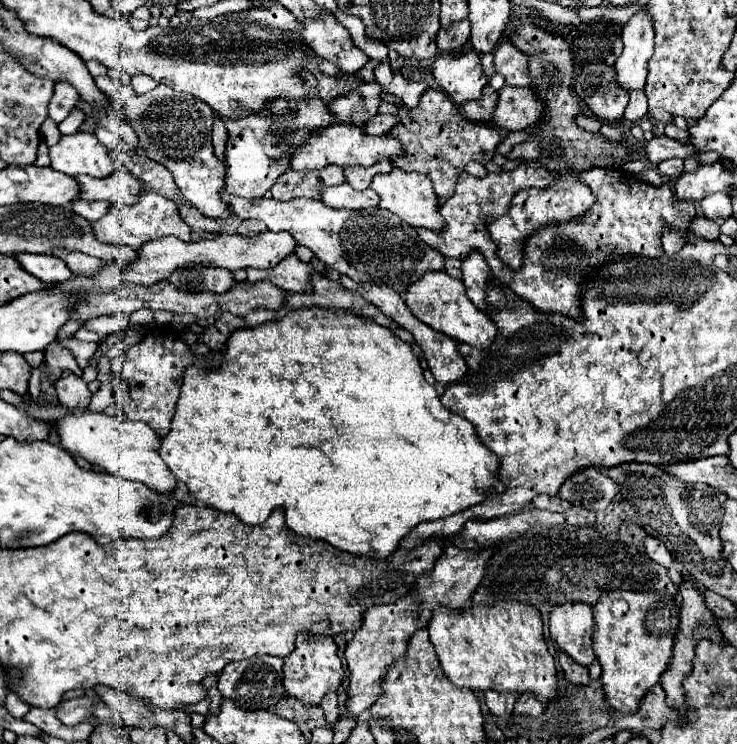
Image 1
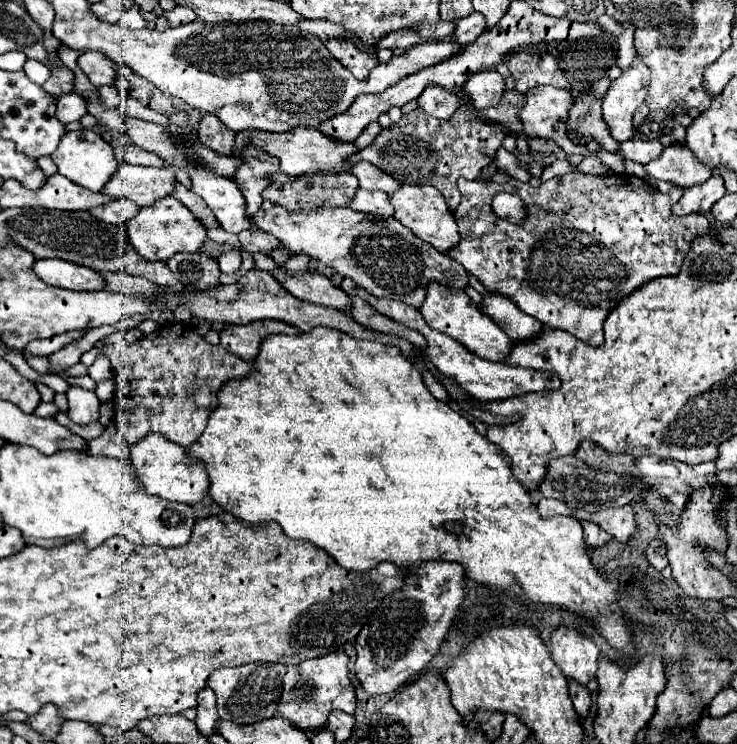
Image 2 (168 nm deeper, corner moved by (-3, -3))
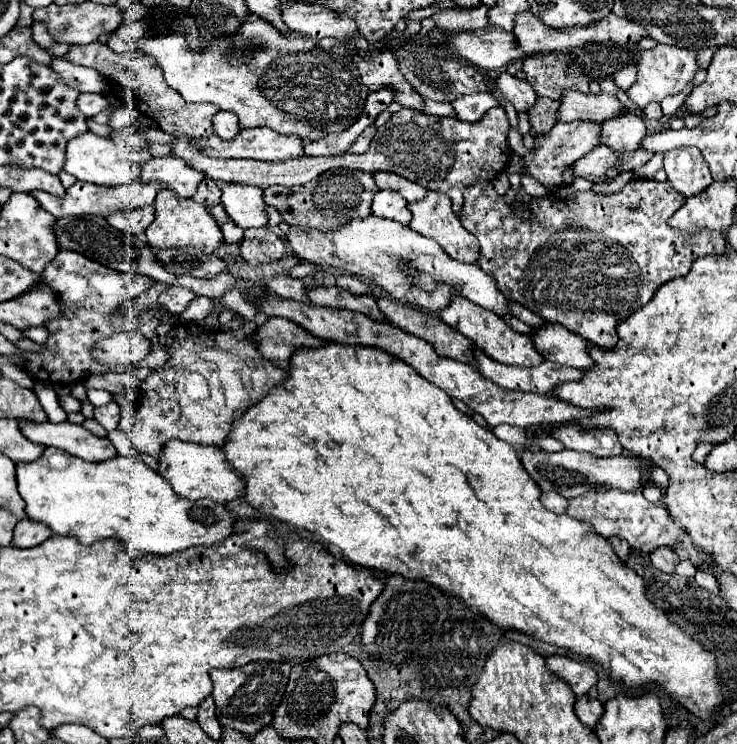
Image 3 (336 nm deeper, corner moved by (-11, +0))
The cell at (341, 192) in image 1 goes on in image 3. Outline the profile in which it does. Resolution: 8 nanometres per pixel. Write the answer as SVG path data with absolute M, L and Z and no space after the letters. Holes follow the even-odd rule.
M379 191L373 199L373 215L397 221L401 225L409 225L411 211L407 209L407 201L395 191Z

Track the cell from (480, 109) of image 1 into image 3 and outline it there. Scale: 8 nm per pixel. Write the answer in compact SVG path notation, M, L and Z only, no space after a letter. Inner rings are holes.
M537 99L535 107L529 113L529 121L533 125L533 129L537 133L547 133L551 131L551 127L557 123L557 109L559 109L559 103L557 101L551 101L551 99Z

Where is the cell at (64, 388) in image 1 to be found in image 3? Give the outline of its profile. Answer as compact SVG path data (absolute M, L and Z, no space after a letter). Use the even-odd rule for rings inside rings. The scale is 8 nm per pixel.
M115 401L109 403L109 405L103 405L103 407L95 407L95 419L107 431L113 431L113 429L117 429L117 423L121 419L121 407Z

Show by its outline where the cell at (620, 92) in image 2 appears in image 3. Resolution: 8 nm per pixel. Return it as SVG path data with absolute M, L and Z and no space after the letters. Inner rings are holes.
M627 109L625 115L619 115L603 123L601 145L607 145L619 155L633 153L645 135L647 135L645 121Z

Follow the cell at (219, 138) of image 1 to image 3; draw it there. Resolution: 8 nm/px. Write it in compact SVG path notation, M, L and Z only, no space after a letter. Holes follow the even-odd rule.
M219 111L219 113L213 117L213 127L215 127L215 133L217 133L223 141L235 139L235 135L241 131L239 121L237 121L237 115L227 113L227 111Z

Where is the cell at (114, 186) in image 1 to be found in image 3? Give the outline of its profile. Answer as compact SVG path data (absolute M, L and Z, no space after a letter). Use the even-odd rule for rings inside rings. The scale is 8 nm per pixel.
M157 157L141 165L141 179L145 183L163 181L179 197L193 197L205 175L187 167L187 163L179 157Z

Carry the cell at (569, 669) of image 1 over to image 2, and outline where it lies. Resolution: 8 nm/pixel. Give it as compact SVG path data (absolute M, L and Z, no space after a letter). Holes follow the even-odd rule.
M569 680L569 696L573 700L573 706L575 706L577 714L581 718L585 718L587 712L589 712L589 706L591 706L591 692L589 692L589 688L579 684L579 682L575 682L575 680Z

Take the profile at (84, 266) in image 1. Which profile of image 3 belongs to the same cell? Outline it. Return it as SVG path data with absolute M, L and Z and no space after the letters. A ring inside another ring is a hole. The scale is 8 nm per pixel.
M169 287L161 297L159 297L159 305L165 307L167 311L171 311L173 315L181 315L187 305L195 299L197 295L185 287Z

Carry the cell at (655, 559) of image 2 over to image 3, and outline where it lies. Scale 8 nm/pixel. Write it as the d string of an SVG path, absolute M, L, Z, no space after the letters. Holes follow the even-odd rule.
M659 547L659 551L653 551L649 557L653 567L657 567L663 573L675 573L675 567L679 563L679 557L669 547Z

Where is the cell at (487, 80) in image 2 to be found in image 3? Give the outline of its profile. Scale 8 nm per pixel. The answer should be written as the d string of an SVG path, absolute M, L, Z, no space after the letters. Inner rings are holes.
M509 73L499 75L497 89L503 97L507 97L515 105L517 111L527 111L537 101L537 93L533 91L533 87L525 79L519 79L519 77L509 75Z

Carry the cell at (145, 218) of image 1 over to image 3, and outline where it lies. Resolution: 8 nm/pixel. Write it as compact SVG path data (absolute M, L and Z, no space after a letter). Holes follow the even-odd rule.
M163 189L157 193L155 221L145 231L145 237L151 247L173 247L173 249L197 247L197 249L203 249L207 255L211 255L223 243L223 233L221 233L219 225L215 223L213 215L207 211L207 207L199 205L193 199L183 199L183 197L175 195L175 191L171 191L171 189Z

